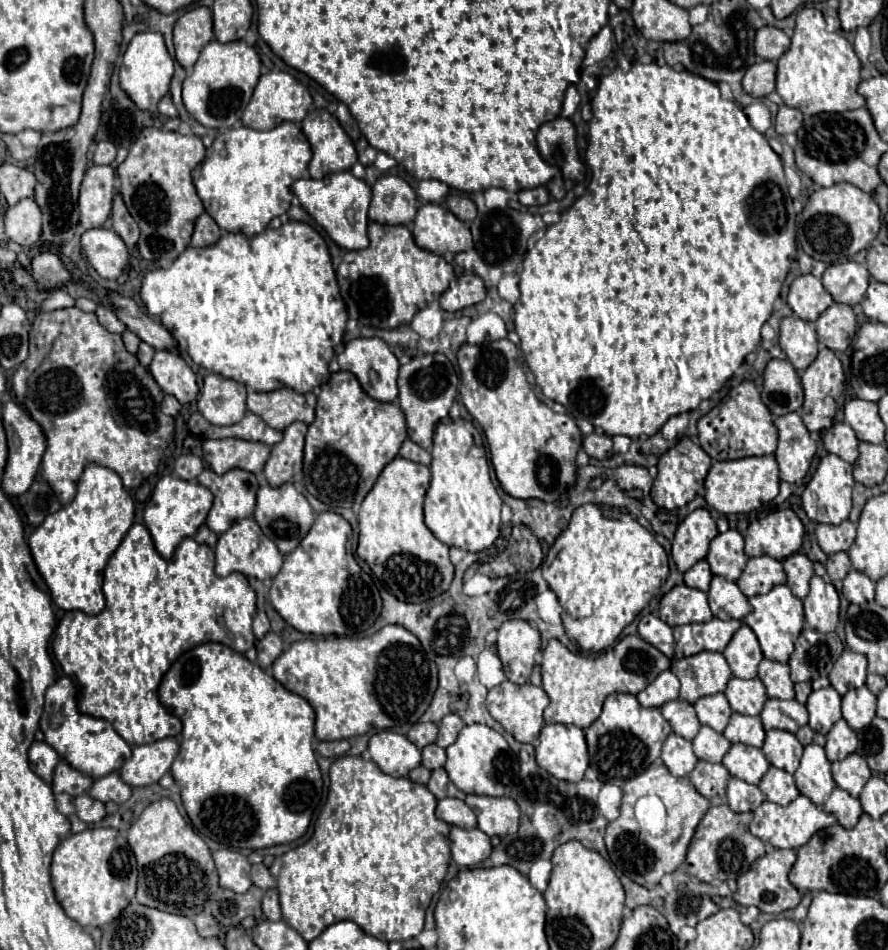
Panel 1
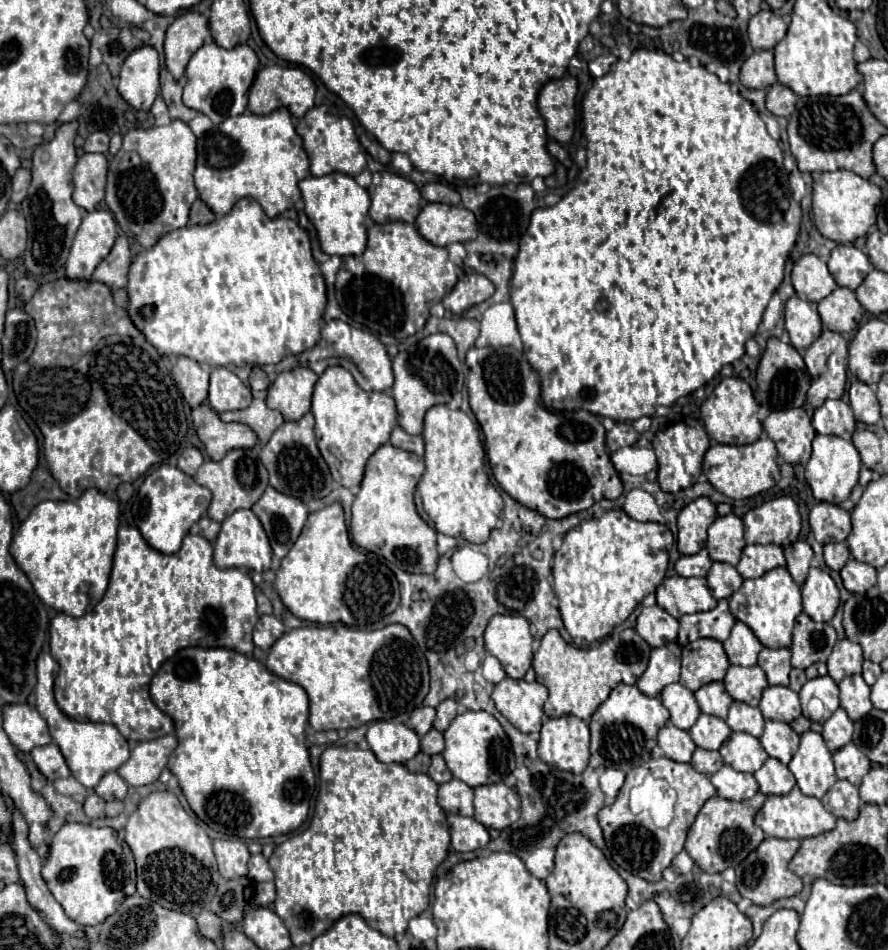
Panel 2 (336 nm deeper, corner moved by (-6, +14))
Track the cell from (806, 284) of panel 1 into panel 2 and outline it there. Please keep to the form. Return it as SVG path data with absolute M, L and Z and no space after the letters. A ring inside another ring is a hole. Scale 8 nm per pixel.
M802 255L792 269L792 285L800 299L822 301L836 289L836 281L830 275L826 263L816 255Z

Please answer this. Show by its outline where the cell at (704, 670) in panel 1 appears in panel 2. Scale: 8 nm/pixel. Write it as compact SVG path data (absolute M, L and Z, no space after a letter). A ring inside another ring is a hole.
M698 639L682 647L682 677L680 683L690 691L698 691L702 685L722 681L730 667L724 647L716 639Z

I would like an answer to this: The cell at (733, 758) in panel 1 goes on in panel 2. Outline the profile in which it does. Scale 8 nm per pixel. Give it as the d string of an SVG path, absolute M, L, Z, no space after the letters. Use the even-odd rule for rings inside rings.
M732 733L720 747L720 755L726 765L744 773L758 771L768 759L768 753L760 745L760 741L748 733Z

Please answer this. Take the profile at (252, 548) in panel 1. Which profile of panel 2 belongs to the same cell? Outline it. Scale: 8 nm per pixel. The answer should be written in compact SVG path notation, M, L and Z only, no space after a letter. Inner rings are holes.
M238 509L236 513L228 515L222 521L222 529L214 541L214 565L220 569L228 567L246 567L248 571L264 573L270 569L270 559L272 559L272 549L268 543L268 537L258 521L258 517L250 509Z

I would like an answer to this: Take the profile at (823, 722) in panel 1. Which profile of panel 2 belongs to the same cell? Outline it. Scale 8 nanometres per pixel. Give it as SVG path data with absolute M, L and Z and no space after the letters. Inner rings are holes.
M828 675L806 681L806 685L800 689L800 701L802 701L804 717L808 717L808 701L810 699L820 699L822 701L822 705L824 705L822 721L826 721L840 707L840 701L838 701L838 685Z

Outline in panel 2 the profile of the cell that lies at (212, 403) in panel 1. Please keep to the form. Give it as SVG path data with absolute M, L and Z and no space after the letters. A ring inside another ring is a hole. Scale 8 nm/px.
M214 367L210 371L208 401L210 401L210 407L214 407L218 413L246 409L252 403L252 391L230 369Z

